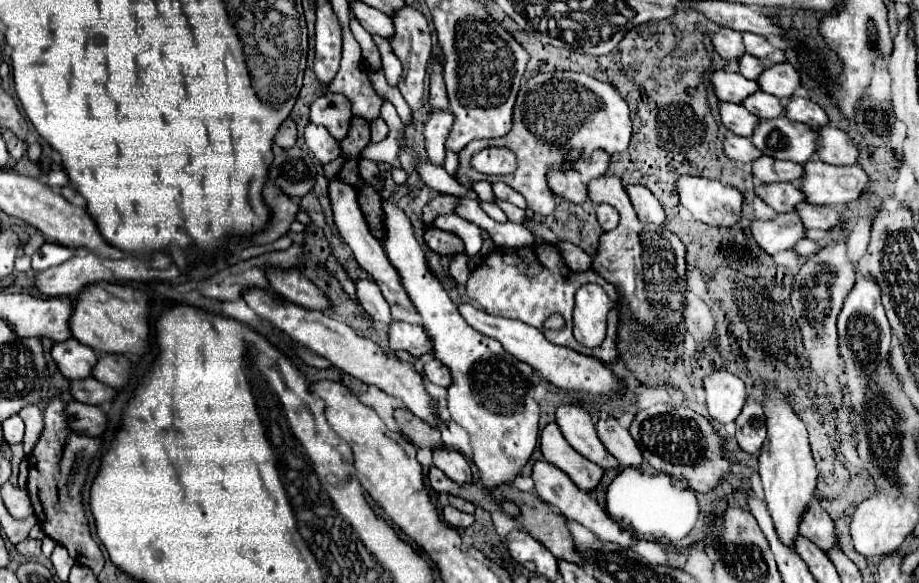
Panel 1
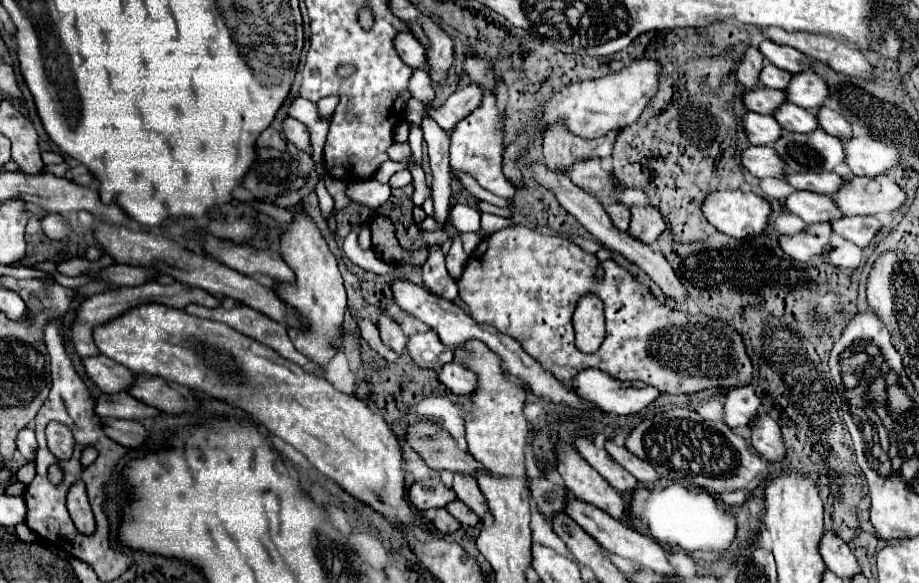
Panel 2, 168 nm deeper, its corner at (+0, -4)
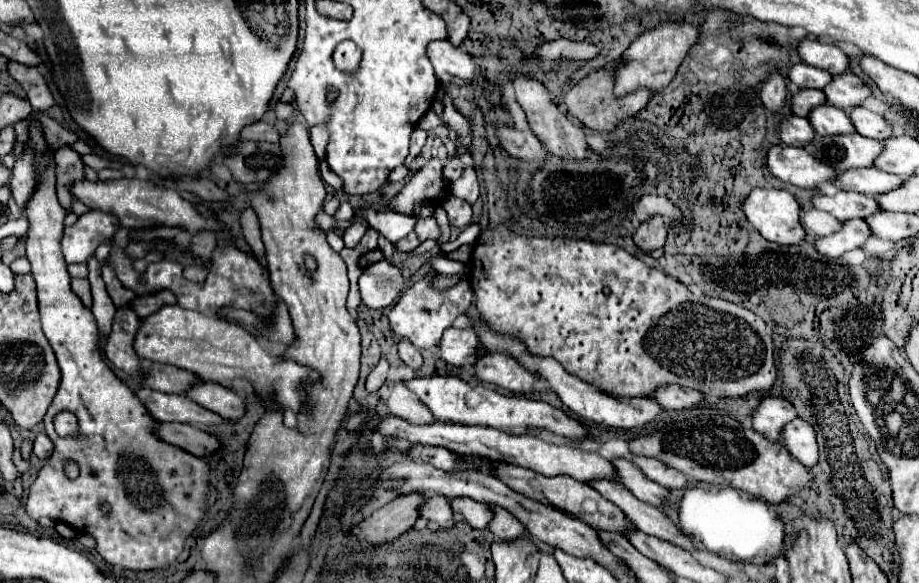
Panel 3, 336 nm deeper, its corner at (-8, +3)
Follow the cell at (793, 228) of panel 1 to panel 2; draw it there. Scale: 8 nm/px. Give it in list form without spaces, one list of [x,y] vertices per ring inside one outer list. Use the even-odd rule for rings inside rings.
[[[820,223],[820,225],[810,225],[800,235],[782,237],[780,245],[782,245],[784,253],[790,255],[792,259],[810,261],[814,255],[820,255],[828,249],[830,235],[832,235],[832,225],[830,223]]]

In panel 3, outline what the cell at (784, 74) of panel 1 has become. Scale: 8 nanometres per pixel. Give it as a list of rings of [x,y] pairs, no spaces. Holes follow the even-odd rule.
[[[852,72],[836,74],[830,82],[830,86],[826,86],[822,92],[824,92],[828,104],[842,108],[842,110],[850,110],[850,108],[858,106],[864,98],[870,96],[868,86]]]

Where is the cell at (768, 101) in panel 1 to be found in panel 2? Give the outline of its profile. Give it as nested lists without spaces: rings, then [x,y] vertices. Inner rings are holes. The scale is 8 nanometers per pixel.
[[[784,103],[780,105],[780,109],[776,109],[774,117],[780,121],[780,125],[784,125],[786,131],[794,131],[794,133],[812,133],[814,129],[818,129],[818,119],[812,111],[802,109],[794,103]]]

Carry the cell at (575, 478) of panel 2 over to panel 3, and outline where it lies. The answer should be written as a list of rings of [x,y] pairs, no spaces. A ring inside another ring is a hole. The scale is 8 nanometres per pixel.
[[[598,478],[596,482],[588,482],[588,486],[592,486],[596,492],[600,492],[604,498],[608,498],[612,504],[620,506],[620,510],[624,510],[624,516],[642,532],[652,534],[656,538],[668,540],[684,550],[694,550],[694,544],[690,542],[688,536],[684,536],[676,524],[662,514],[656,506],[640,502],[630,490],[626,490],[626,486],[622,486],[620,482],[608,482],[608,478]]]

